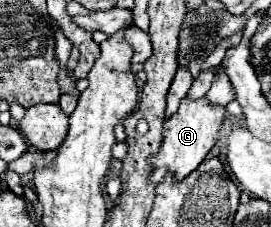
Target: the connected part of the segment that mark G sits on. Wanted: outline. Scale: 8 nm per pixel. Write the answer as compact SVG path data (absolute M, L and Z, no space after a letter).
M185 98L177 114L163 122L163 142L161 142L159 152L149 156L149 164L153 168L167 168L167 172L173 174L173 180L181 182L203 162L205 154L213 148L219 124L225 118L225 114L227 112L221 106L211 106L209 102L203 102L203 100Z

